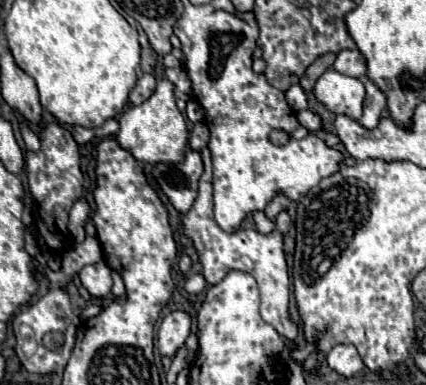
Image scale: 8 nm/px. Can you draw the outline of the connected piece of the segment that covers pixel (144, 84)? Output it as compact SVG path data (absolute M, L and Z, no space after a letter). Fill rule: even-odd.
M141 75L139 81L137 81L137 85L133 87L133 91L129 93L131 103L133 105L141 105L145 99L149 99L153 95L155 87L157 87L157 81L155 81L153 75Z

